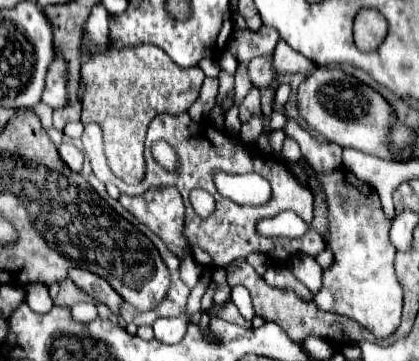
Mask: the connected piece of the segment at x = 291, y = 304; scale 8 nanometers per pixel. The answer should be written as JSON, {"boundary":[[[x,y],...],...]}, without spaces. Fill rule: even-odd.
{"boundary":[[[244,259],[230,263],[226,269],[228,269],[228,283],[230,283],[230,287],[236,287],[236,285],[246,287],[250,291],[250,297],[252,297],[254,313],[258,317],[262,317],[264,321],[278,323],[288,333],[290,339],[304,341],[306,337],[314,335],[314,337],[320,337],[320,339],[326,339],[326,341],[334,341],[338,345],[352,345],[352,343],[356,343],[356,339],[354,339],[354,325],[352,325],[350,319],[342,319],[342,317],[338,317],[334,313],[320,311],[312,301],[300,299],[290,289],[276,289],[276,287],[266,285],[264,279]]]}

